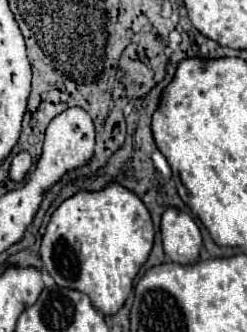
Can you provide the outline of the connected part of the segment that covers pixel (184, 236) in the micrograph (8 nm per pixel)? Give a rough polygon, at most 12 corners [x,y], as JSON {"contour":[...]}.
{"contour":[[168,208],[160,222],[164,252],[192,264],[202,234],[188,212]]}

